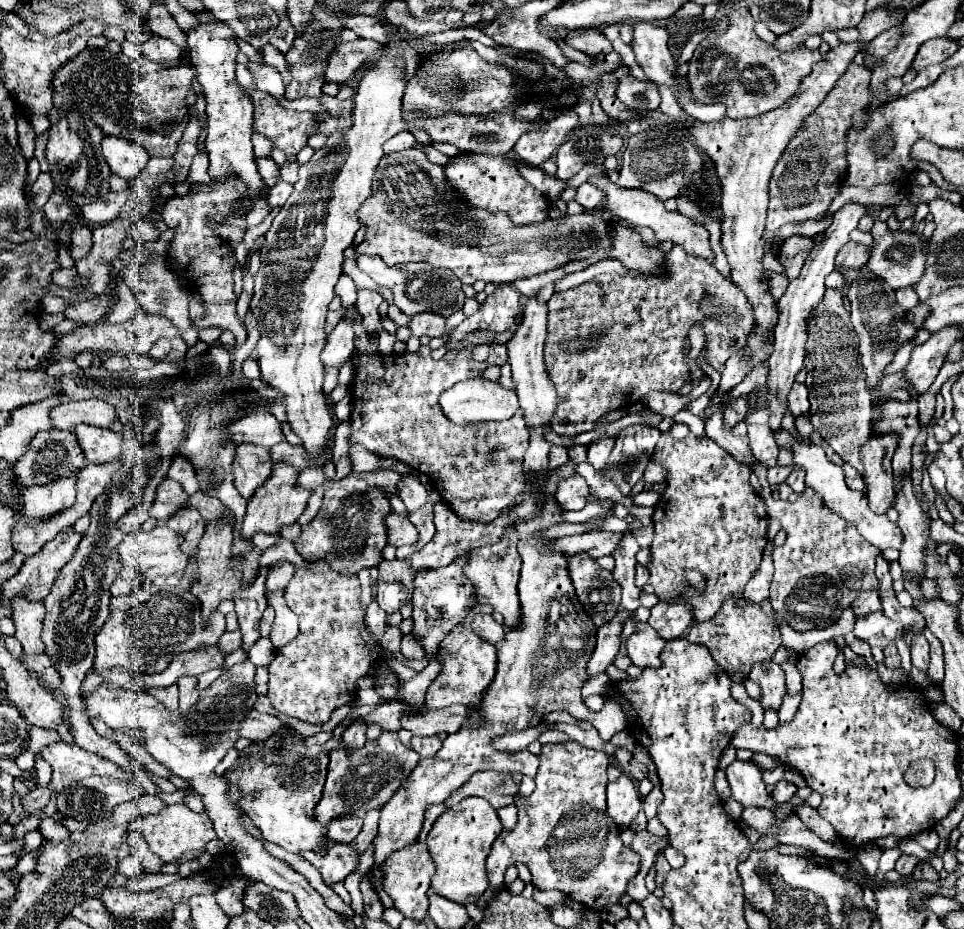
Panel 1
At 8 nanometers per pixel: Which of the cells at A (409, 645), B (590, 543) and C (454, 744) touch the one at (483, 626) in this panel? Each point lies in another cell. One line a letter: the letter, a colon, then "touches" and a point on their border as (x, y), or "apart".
A: apart
B: apart
C: touches (502, 638)

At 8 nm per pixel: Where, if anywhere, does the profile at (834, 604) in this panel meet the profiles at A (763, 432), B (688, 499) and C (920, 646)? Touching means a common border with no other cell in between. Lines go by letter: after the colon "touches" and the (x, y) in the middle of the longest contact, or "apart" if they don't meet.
A: touches (763, 464)
B: touches (765, 505)
C: apart

